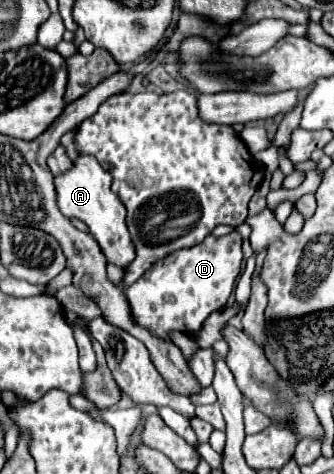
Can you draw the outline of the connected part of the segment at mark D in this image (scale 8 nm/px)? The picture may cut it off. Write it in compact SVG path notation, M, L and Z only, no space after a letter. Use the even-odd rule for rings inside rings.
M233 229L225 237L205 237L199 245L189 249L179 249L165 259L157 261L149 273L145 273L139 281L127 287L125 295L129 297L129 305L133 309L133 317L139 325L145 325L151 329L157 337L167 339L167 333L171 329L183 331L183 333L195 333L201 329L205 319L217 311L223 309L235 279L241 271L241 235Z

